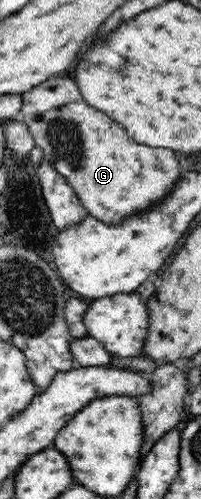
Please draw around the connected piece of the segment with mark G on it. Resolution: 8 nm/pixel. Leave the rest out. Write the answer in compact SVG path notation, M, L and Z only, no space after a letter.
M51 76L21 98L22 121L43 150L44 159L75 189L88 215L103 223L121 223L125 215L145 211L149 203L165 199L173 183L181 179L181 165L173 151L139 145L119 125L111 131L113 121L85 102L71 77Z

